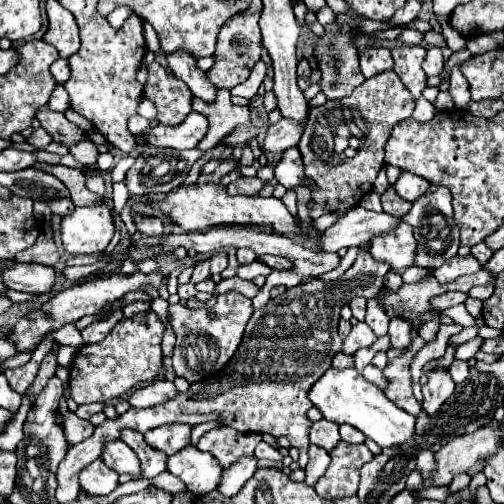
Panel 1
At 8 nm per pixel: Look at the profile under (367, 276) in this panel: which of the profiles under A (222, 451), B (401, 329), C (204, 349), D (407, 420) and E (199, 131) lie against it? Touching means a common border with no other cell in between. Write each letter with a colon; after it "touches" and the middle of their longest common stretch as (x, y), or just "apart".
A: touches (241, 431)
B: apart
C: touches (233, 353)
D: touches (313, 385)
E: apart

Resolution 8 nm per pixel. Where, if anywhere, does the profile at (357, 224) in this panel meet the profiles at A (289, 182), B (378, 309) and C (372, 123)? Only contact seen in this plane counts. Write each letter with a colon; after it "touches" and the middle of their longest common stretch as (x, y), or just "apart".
A: apart
B: apart
C: touches (347, 209)

